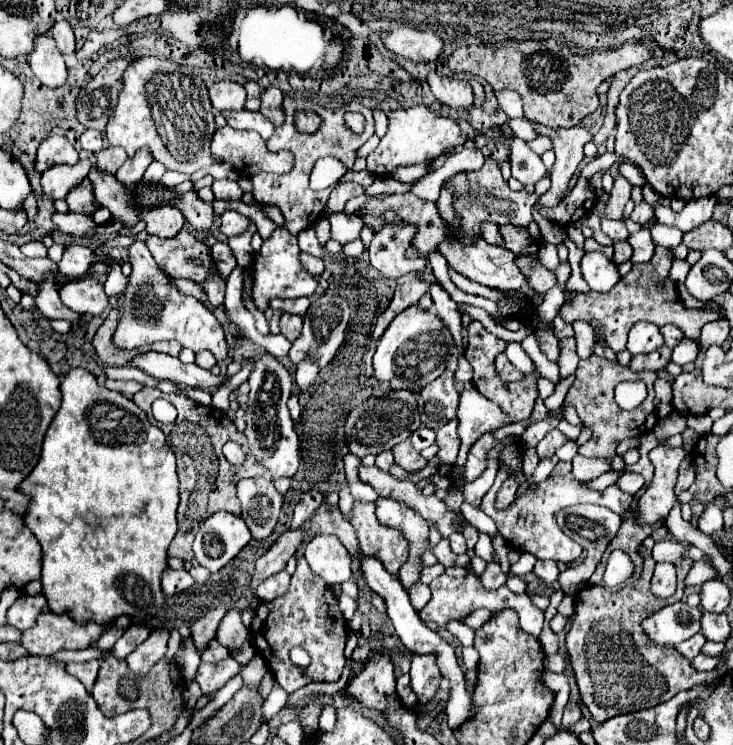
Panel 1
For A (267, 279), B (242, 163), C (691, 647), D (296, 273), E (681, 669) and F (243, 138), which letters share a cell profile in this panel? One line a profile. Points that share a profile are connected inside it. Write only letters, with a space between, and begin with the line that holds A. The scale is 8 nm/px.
A D
B F
C
E

